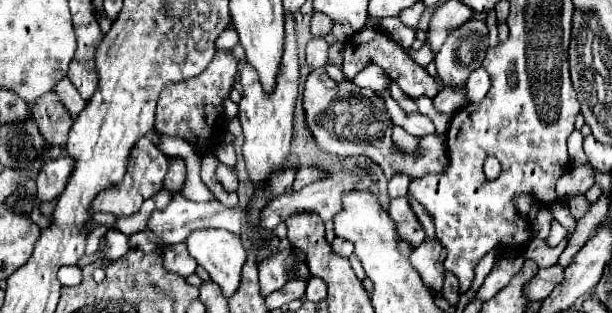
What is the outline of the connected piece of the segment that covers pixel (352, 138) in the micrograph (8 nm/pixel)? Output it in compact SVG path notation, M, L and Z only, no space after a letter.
M323 68L313 70L307 76L303 92L303 110L307 118L313 142L339 156L367 156L381 166L387 178L395 172L419 178L425 174L441 174L447 168L445 136L429 134L419 139L416 154L412 156L391 156L391 118L383 108L383 102L371 88L359 88L353 82L333 82Z

